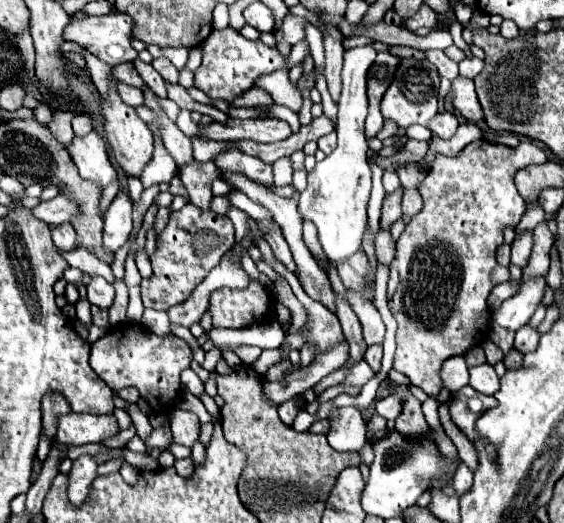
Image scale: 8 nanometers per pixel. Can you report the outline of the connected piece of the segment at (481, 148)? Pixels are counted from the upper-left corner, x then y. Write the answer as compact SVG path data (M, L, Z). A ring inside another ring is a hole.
M482 138L470 142L454 158L436 154L430 170L426 172L428 182L424 180L418 186L424 208L416 216L412 216L400 240L396 242L396 256L390 264L388 306L398 322L398 348L394 356L394 368L408 376L410 382L422 388L428 396L436 396L444 388L440 370L448 358L462 356L472 346L488 338L490 312L486 310L486 300L496 286L492 282L492 272L496 268L496 250L504 242L504 228L516 228L526 210L526 202L514 186L514 174L528 164L544 162L546 152L536 142L522 140L518 148L508 148Z

